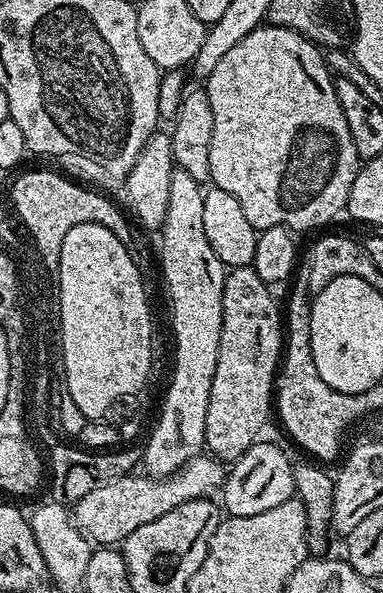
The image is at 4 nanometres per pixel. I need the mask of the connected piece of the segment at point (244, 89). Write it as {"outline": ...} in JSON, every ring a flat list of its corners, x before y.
{"outline":[[262,24,252,30,219,64,215,72,204,83,203,89,211,100,211,112,215,116,215,129,211,135,211,182,223,192,231,192,235,200,239,200,239,208,243,208,247,220,251,220,254,230,260,232,276,226,288,226,294,232,313,230,316,226,325,226,337,213,344,211,349,204,351,184,355,184,355,176,359,169,359,159,355,152,355,144,351,141,351,132,347,129,347,120,343,116,343,108,339,108,339,96,335,92,335,78,325,62,325,55,317,43,309,41,303,35,289,30,286,26]]}

